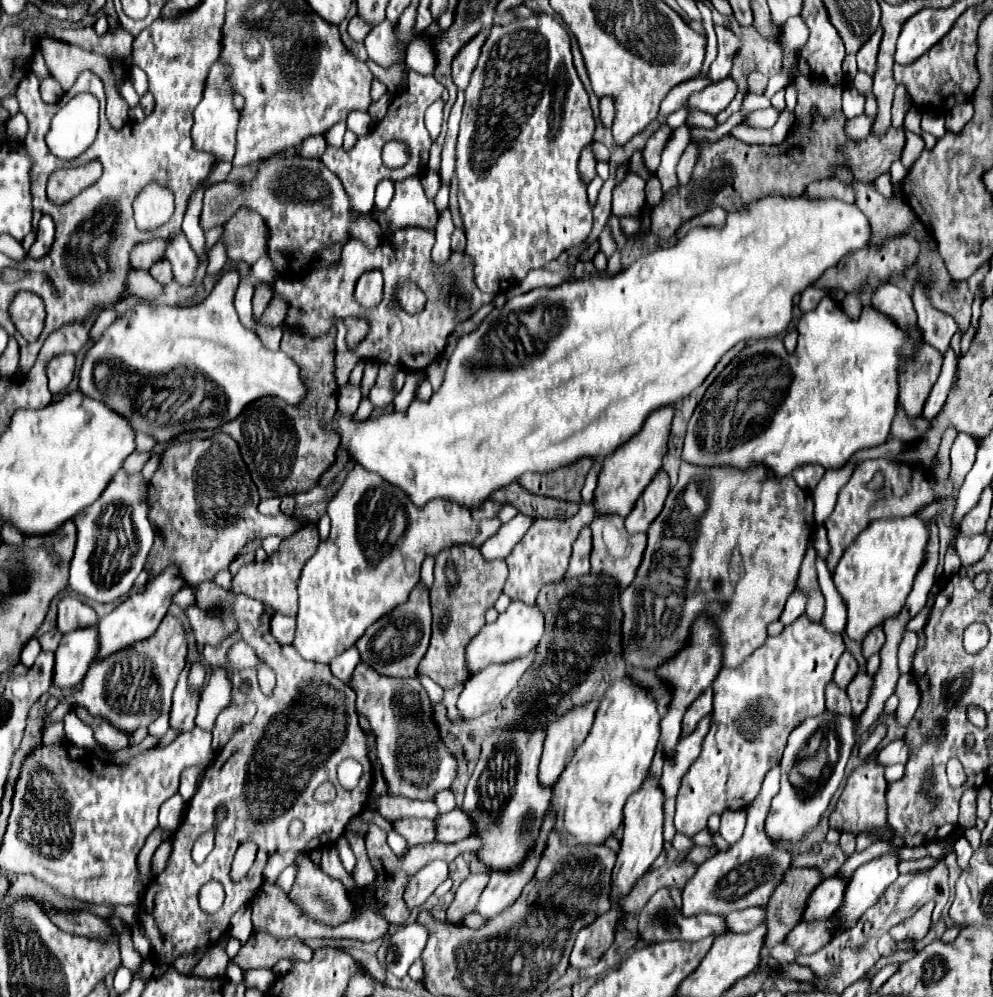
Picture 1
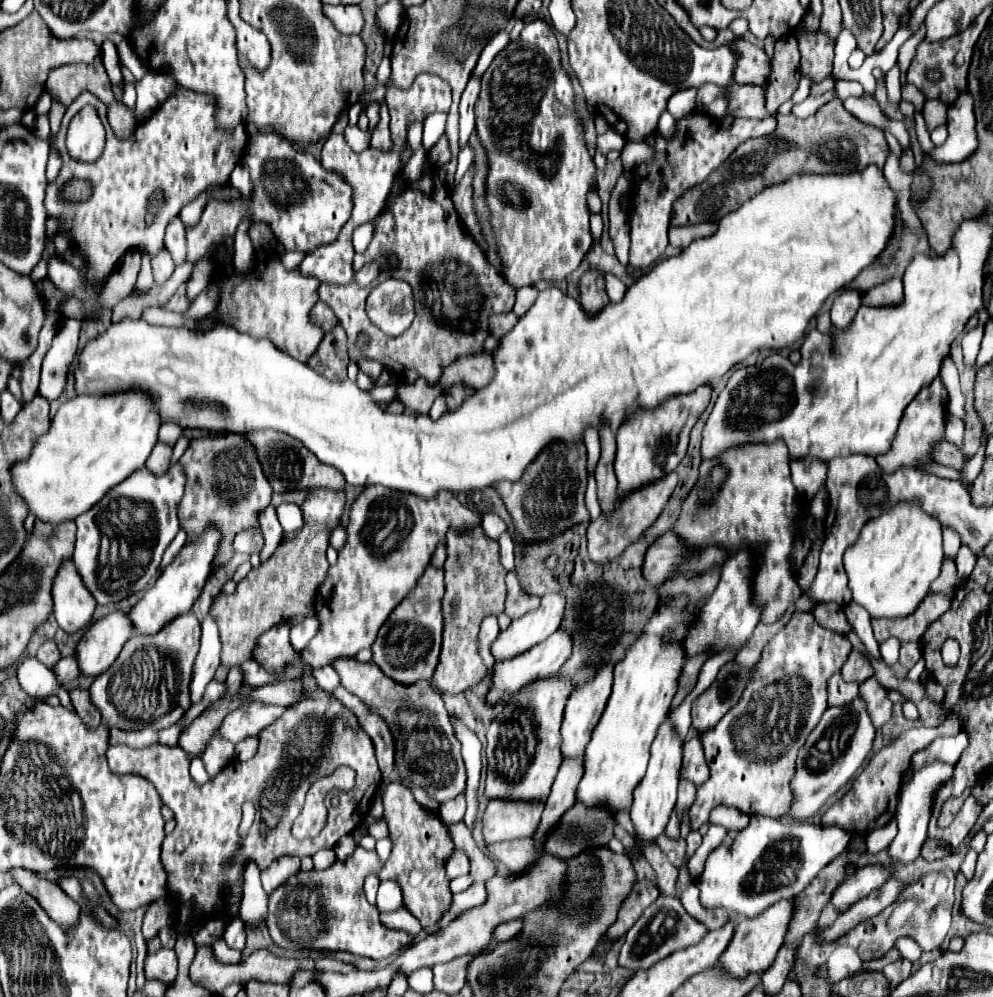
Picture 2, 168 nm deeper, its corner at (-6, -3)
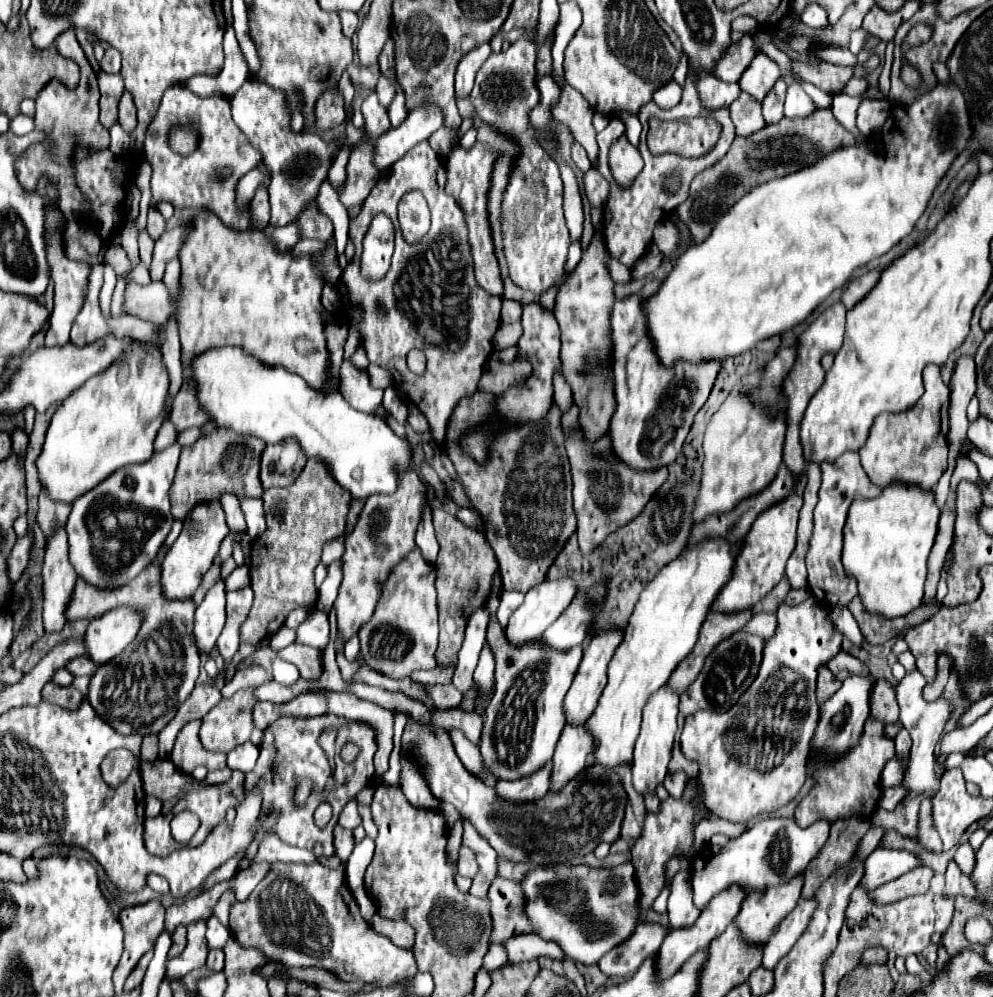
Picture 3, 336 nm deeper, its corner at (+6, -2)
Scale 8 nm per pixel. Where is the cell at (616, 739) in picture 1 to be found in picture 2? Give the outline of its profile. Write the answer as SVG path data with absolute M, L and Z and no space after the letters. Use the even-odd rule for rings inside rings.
M684 596L670 600L650 618L638 642L626 652L622 662L614 666L614 686L606 710L592 732L592 740L584 754L584 776L576 790L576 802L588 808L610 808L614 818L632 804L632 790L638 786L650 760L650 744L658 734L660 724L668 718L670 702L676 692L676 680L684 666L680 648L688 624L698 608L688 608ZM674 630L676 642L662 646L662 634Z

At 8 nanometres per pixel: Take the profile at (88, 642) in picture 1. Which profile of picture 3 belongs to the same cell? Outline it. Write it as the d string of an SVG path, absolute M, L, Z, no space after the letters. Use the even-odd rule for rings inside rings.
M116 607L100 619L88 623L84 643L88 655L96 663L106 663L120 655L138 635L142 627L142 611L134 607Z

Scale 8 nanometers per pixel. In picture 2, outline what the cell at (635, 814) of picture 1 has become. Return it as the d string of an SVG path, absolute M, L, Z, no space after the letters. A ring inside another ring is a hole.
M668 720L660 726L650 752L652 752L652 756L648 762L648 772L642 778L642 782L636 786L634 802L630 808L630 818L632 818L634 830L636 830L636 846L630 852L632 858L640 858L644 848L654 844L656 838L660 834L664 834L666 824L668 824L670 814L676 804L676 790L678 790L678 782L680 782L680 764L682 764L682 740L678 740L678 736L672 730Z

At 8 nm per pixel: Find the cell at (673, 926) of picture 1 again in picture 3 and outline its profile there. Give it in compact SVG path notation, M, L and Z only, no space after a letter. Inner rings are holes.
M638 921L634 935L600 959L600 971L606 977L632 977L642 961L660 949L666 931L660 925Z

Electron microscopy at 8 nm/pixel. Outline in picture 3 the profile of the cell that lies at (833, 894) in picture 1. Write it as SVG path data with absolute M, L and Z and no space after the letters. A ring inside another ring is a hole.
M878 847L866 859L866 875L862 879L862 885L872 891L884 883L890 883L902 877L904 873L920 865L922 865L922 859L916 853L910 853L906 849L896 851L896 849Z

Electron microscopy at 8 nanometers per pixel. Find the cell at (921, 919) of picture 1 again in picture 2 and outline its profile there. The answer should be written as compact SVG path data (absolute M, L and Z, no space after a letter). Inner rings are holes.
M898 938L896 940L896 948L900 950L900 954L912 962L916 962L922 954L922 948L918 946L918 942L914 938Z

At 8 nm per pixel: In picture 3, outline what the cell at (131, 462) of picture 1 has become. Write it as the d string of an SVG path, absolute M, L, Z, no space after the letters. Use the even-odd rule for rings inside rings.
M166 421L164 427L172 427L172 431L168 431L168 429L160 429L160 431L158 431L158 437L156 437L156 441L154 441L154 449L156 449L156 451L168 447L168 445L174 443L176 437L178 437L178 431L174 429L174 425L172 425L170 421Z

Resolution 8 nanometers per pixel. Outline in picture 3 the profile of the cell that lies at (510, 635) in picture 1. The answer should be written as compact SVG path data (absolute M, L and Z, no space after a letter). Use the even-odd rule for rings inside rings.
M560 577L554 581L544 581L540 585L534 585L528 593L524 603L512 613L508 627L506 627L506 635L512 643L526 643L530 639L542 637L544 631L562 615L562 611L570 605L570 601L576 595L576 581L572 577Z

